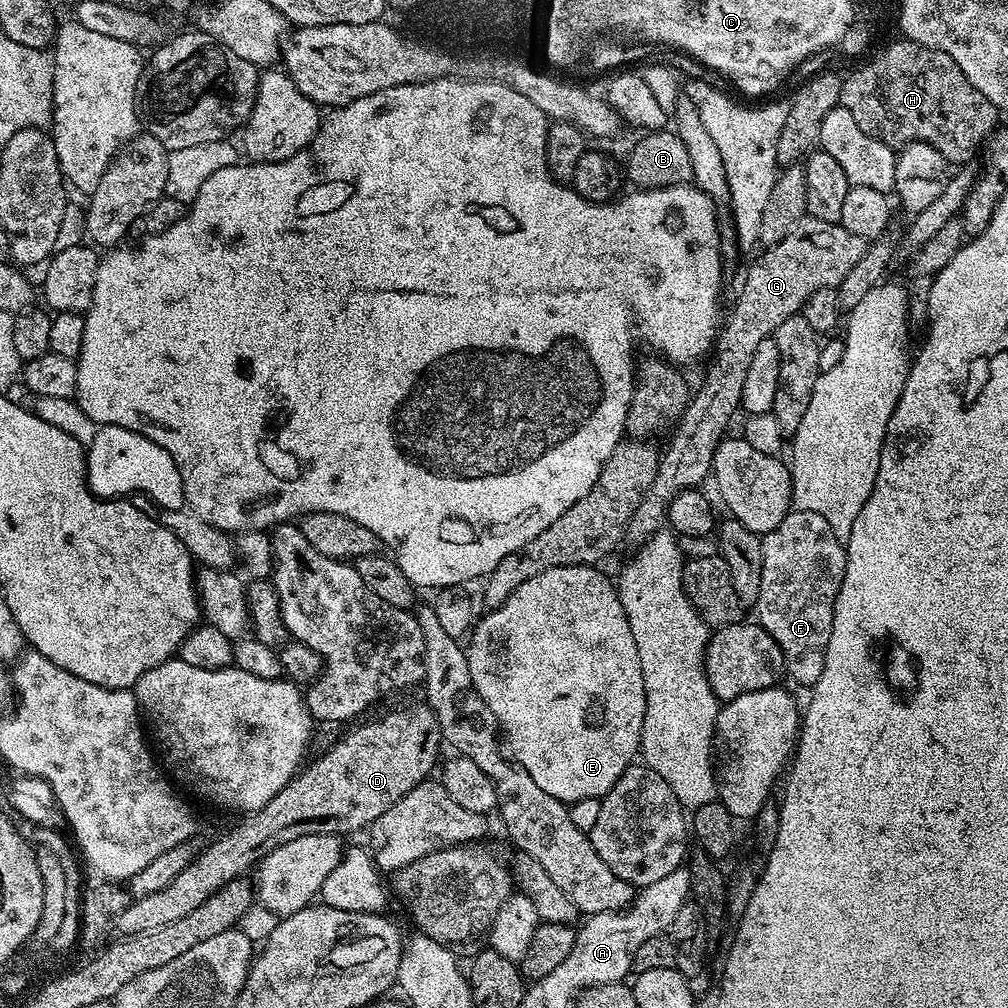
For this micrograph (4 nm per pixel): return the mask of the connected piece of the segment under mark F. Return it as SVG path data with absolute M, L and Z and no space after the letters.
M789 511L786 518L782 518L782 522L778 522L778 526L774 526L774 530L763 533L762 536L762 582L758 590L758 598L754 605L756 611L755 619L760 627L764 628L770 638L774 638L774 642L778 642L778 646L784 655L784 671L787 679L793 680L796 684L805 684L811 686L818 682L818 678L822 678L822 666L826 662L826 646L830 642L830 634L832 633L832 623L834 622L834 602L838 598L838 590L842 586L842 578L846 574L846 562L848 561L848 553L845 545L838 538L834 538L834 530L830 526L830 522L826 522L826 518L822 518L822 514L810 514L809 512Z

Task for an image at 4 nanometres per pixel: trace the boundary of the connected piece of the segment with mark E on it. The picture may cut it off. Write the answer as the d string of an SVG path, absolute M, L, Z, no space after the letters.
M575 564L554 566L550 570L542 570L542 574L534 574L534 578L522 582L522 586L518 586L518 590L514 590L514 594L510 594L502 606L485 611L485 616L475 621L470 632L472 641L466 644L472 685L478 694L482 694L482 702L490 706L494 718L500 723L501 733L506 737L507 751L514 757L515 763L524 768L530 778L534 778L541 790L546 790L546 794L569 806L579 800L603 798L628 769L628 765L637 759L646 710L646 690L642 682L642 662L638 662L638 646L634 646L634 634L630 634L630 622L626 622L617 585L613 581L611 584L600 570L591 564Z

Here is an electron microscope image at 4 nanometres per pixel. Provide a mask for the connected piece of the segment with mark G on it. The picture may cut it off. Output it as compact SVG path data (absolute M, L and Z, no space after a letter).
M804 218L784 240L765 247L765 252L749 266L732 308L732 321L723 325L714 346L712 365L704 376L704 385L697 396L695 393L689 399L684 413L676 421L668 453L665 451L661 455L654 482L630 518L627 543L639 546L647 542L665 527L668 507L677 494L687 488L700 488L707 476L709 479L716 448L725 439L727 432L724 431L732 415L741 411L742 385L746 383L746 370L750 370L750 358L754 358L758 342L769 339L786 318L797 315L814 290L836 288L841 284L868 246L869 241L858 234L850 234L850 230L839 223Z

